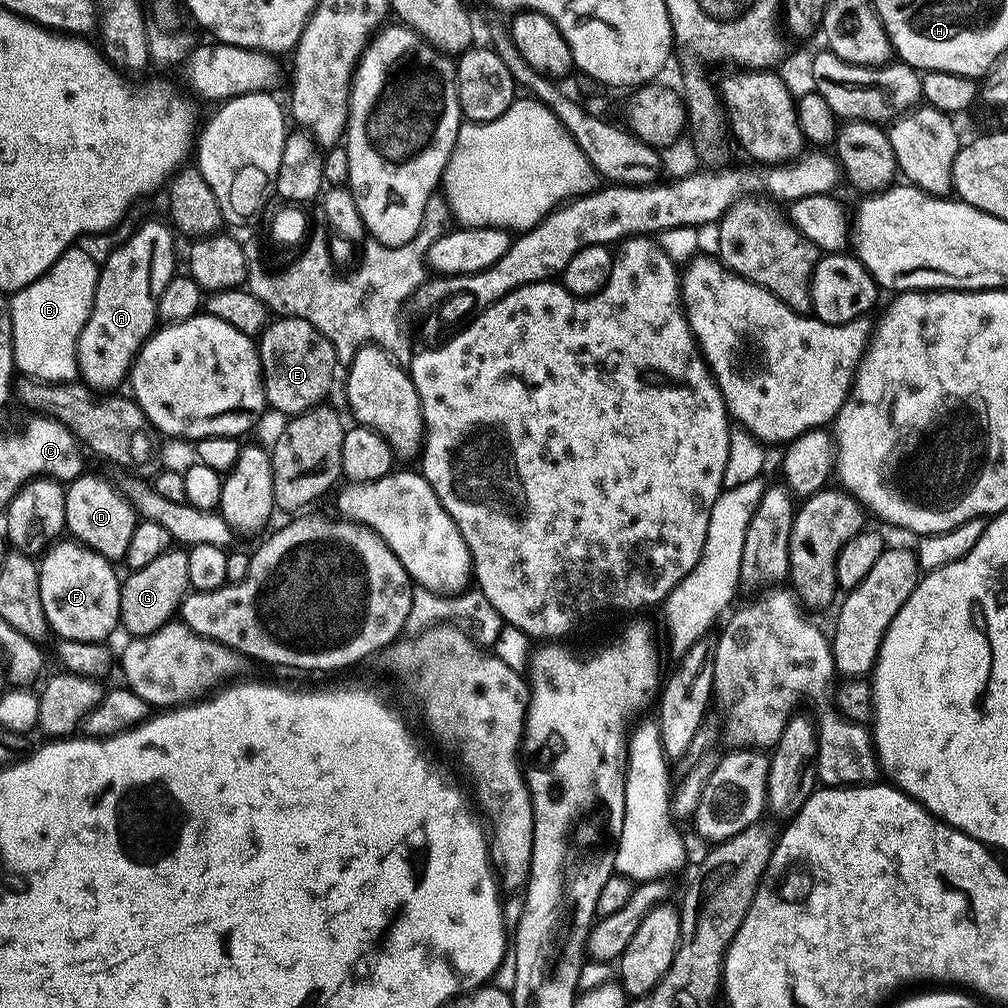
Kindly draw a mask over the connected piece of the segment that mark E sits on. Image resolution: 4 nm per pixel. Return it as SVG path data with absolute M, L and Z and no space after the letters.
M282 316L273 319L268 327L260 333L258 337L258 347L260 349L260 365L264 370L264 398L269 409L277 408L280 412L285 412L285 417L291 418L299 416L302 412L309 412L311 408L323 405L328 396L328 391L332 388L332 379L336 376L338 365L334 346L318 329L310 326L302 318L293 316Z

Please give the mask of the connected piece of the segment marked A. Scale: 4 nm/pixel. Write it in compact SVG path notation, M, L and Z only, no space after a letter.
M152 220L141 223L136 233L124 244L118 246L110 254L110 258L99 265L100 277L97 279L97 292L93 298L93 309L86 324L82 326L81 336L77 340L76 360L79 368L79 379L87 384L89 388L100 394L108 394L120 383L129 379L132 362L140 353L140 347L145 344L148 337L158 327L156 314L156 299L166 290L172 277L177 275L176 268L176 244L172 241L173 229L167 223L159 224Z

